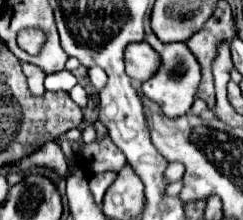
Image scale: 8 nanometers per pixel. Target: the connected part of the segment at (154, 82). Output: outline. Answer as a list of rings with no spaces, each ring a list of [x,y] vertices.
[[[147,32],[147,34],[145,34],[145,42],[147,42],[155,52],[159,52],[159,56],[161,56],[161,66],[159,66],[159,70],[155,72],[153,78],[149,78],[147,82],[141,84],[141,92],[143,92],[151,102],[157,102],[167,118],[177,118],[177,116],[187,114],[189,108],[193,106],[197,88],[199,88],[199,82],[201,82],[201,66],[199,66],[197,58],[191,54],[191,50],[187,48],[185,42],[165,44],[165,42],[161,42],[153,32]]]

